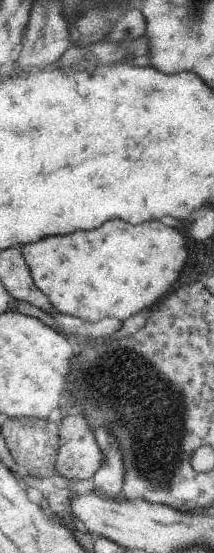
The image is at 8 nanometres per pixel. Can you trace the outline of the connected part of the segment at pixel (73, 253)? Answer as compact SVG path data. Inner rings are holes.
M120 219L106 221L106 225L102 225L102 227L98 227L98 229L92 229L92 231L78 231L78 233L64 235L64 237L46 237L46 241L38 241L38 243L24 245L24 247L22 247L22 256L31 274L32 282L47 298L53 311L86 322L102 322L107 318L124 321L137 314L138 311L142 311L142 309L152 309L152 303L156 303L166 291L170 291L170 287L172 287L174 281L178 283L180 272L183 270L189 254L192 254L192 251L186 251L186 239L184 239L184 235L180 235L180 233L178 233L176 229L172 229L172 227L166 227L162 221L148 221L148 223L142 223L142 225L130 225L130 223L120 221Z

